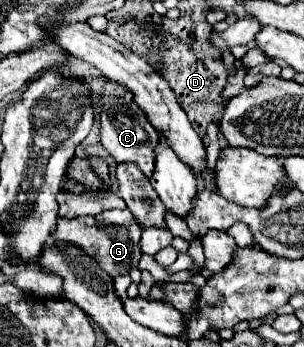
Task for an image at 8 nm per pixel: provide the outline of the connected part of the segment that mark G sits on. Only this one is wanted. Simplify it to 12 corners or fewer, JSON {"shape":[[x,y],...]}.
{"shape":[[127,209],[57,217],[53,237],[83,247],[111,275],[143,255]]}

